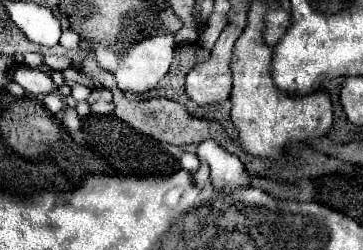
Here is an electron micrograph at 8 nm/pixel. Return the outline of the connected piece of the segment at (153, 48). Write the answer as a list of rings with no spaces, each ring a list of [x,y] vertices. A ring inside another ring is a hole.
[[[153,36],[127,50],[119,58],[119,66],[113,72],[119,90],[131,94],[143,94],[147,90],[153,90],[169,72],[173,52],[173,36]]]

